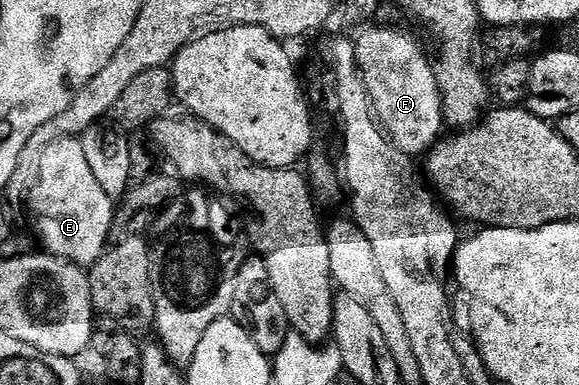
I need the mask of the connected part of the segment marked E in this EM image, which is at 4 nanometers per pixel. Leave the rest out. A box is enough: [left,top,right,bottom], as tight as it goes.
[28,138,113,266]

